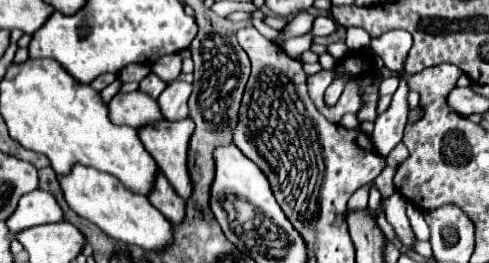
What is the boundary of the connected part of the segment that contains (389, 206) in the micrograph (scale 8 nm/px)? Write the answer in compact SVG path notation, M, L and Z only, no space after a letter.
M394 193L394 195L386 197L386 199L384 199L384 211L386 211L386 219L392 223L396 235L398 235L408 247L412 247L414 233L412 233L412 229L410 229L408 217L406 217L406 209L404 209L404 199L402 199L402 195Z

